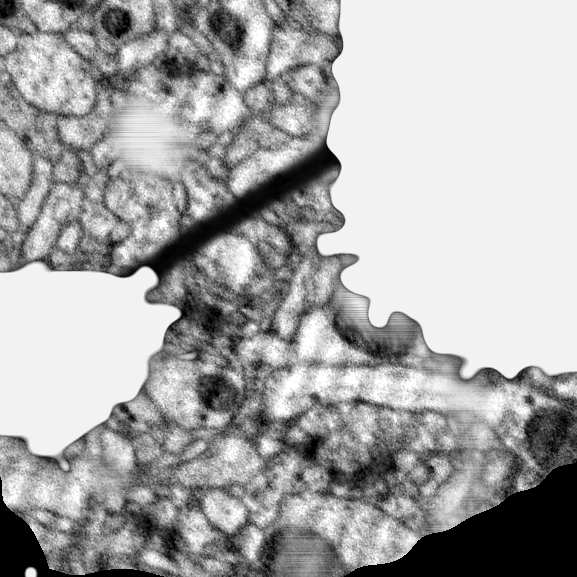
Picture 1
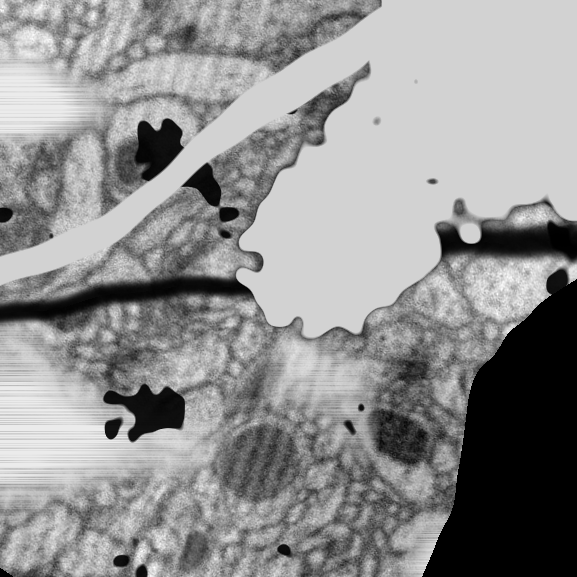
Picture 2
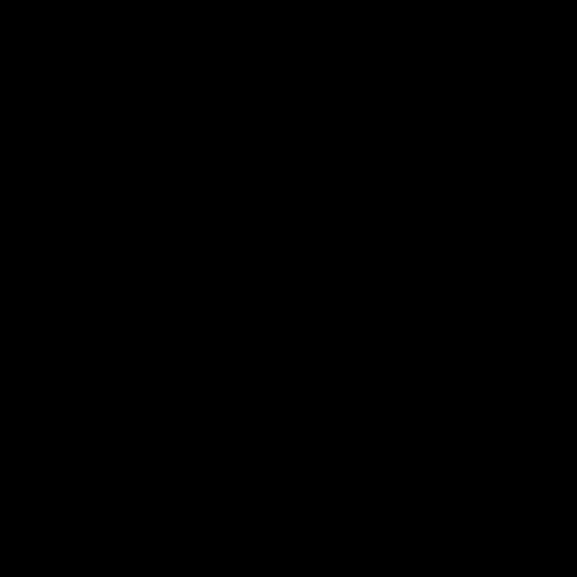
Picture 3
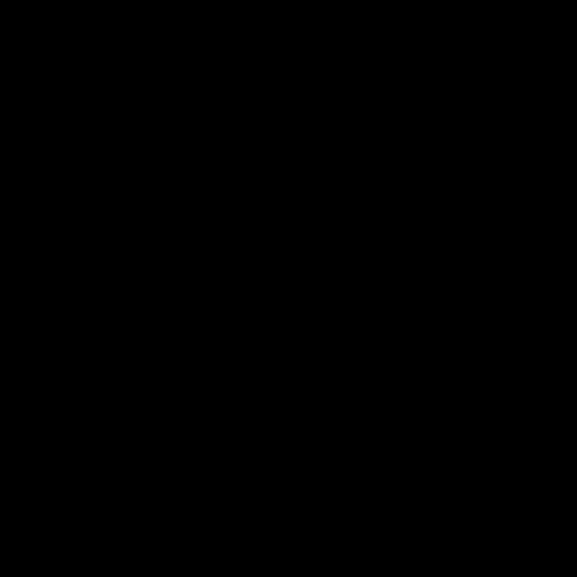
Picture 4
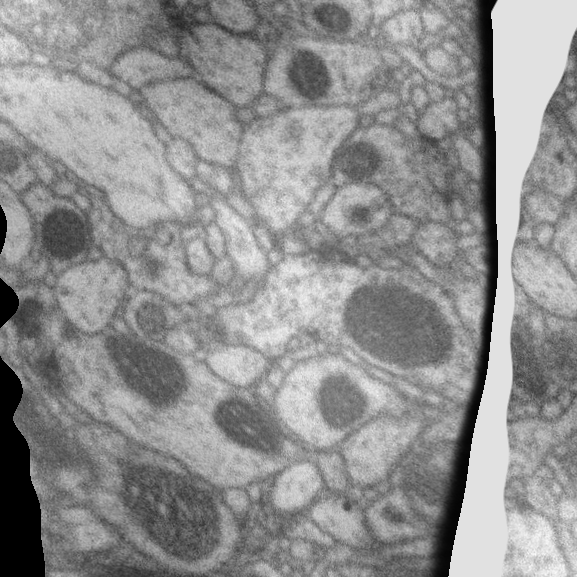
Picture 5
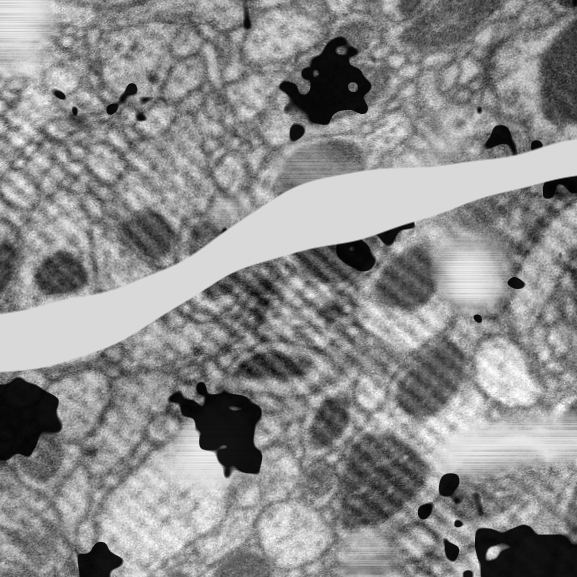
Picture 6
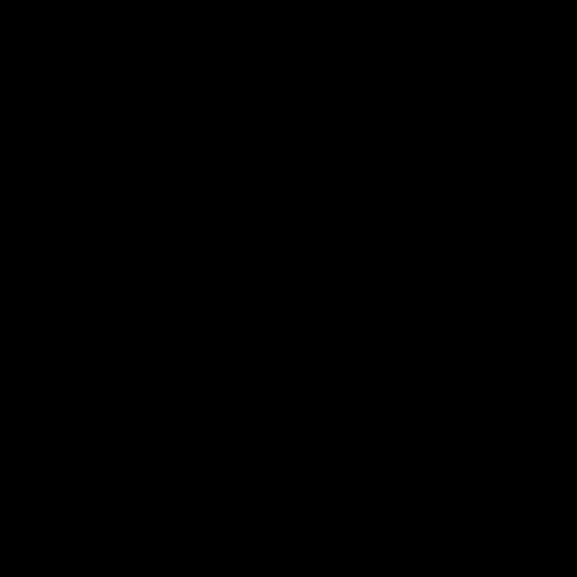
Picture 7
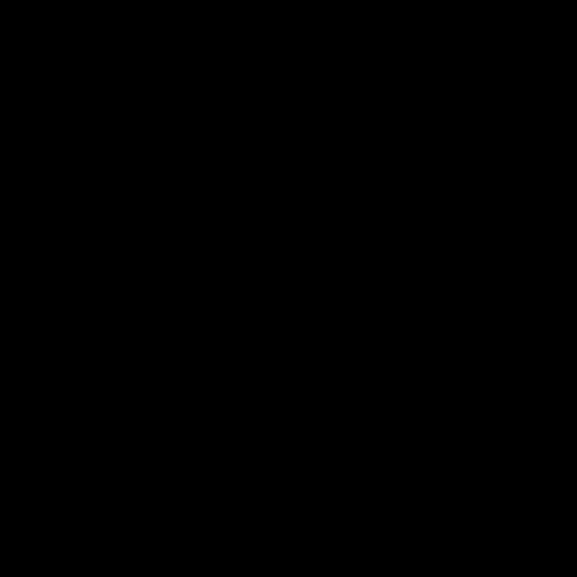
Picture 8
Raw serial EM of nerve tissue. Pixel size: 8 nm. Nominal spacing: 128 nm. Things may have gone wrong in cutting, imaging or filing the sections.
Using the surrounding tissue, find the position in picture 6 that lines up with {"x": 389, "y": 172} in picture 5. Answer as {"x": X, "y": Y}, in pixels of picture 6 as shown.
{"x": 158, "y": 215}

